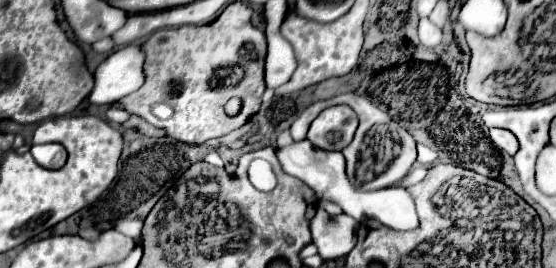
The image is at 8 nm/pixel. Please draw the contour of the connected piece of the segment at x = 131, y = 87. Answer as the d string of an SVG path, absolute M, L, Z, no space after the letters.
M127 45L109 55L95 69L95 87L89 101L95 105L113 105L137 91L145 81L143 63L145 53L141 45Z

